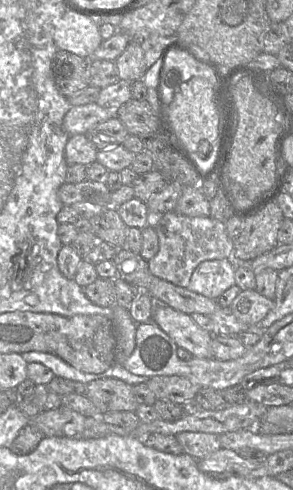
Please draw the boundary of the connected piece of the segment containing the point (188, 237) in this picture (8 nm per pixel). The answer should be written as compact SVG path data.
M175 211L163 215L155 227L159 239L159 251L148 261L150 273L177 286L187 288L196 267L204 261L233 257L234 240L226 230L226 224L212 217L189 217Z

